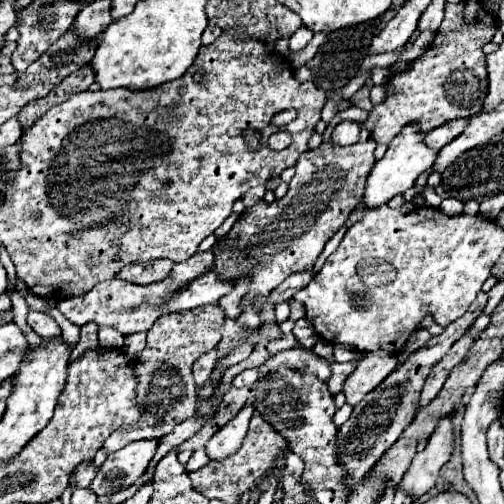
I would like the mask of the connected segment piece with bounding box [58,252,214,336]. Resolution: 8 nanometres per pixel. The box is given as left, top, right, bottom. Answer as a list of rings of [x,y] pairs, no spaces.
[[[196,252],[188,260],[176,262],[174,270],[170,272],[170,276],[166,280],[156,282],[156,284],[148,284],[148,286],[136,286],[136,284],[118,280],[118,278],[104,280],[82,296],[70,296],[70,298],[60,300],[58,310],[79,327],[88,322],[96,322],[98,326],[110,326],[124,336],[134,334],[134,332],[146,332],[156,322],[156,318],[160,318],[164,314],[164,312],[156,310],[156,304],[160,304],[160,300],[164,296],[168,296],[170,292],[174,292],[176,288],[182,288],[184,284],[188,284],[188,280],[194,280],[196,276],[204,274],[206,270],[212,270],[212,262],[214,262],[212,252]]]

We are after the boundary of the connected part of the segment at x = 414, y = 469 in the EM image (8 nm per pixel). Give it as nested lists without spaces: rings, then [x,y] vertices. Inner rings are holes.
[[[450,418],[440,420],[436,432],[430,436],[426,448],[418,452],[398,482],[396,490],[408,490],[412,498],[420,498],[426,494],[438,478],[440,468],[450,460],[450,452],[454,448],[454,436],[452,436],[452,422]]]

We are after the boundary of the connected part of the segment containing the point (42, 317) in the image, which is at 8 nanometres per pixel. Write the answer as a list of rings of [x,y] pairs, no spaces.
[[[30,310],[28,312],[28,324],[32,326],[32,330],[36,334],[40,334],[44,340],[50,340],[50,338],[58,338],[62,334],[60,326],[56,324],[56,320],[52,316],[48,316],[46,312],[34,312]]]

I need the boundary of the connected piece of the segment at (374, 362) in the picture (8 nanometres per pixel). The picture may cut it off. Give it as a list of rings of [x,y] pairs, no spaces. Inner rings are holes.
[[[368,352],[358,360],[356,370],[346,378],[342,392],[346,394],[346,402],[356,406],[376,384],[380,384],[394,368],[398,366],[396,354]]]

